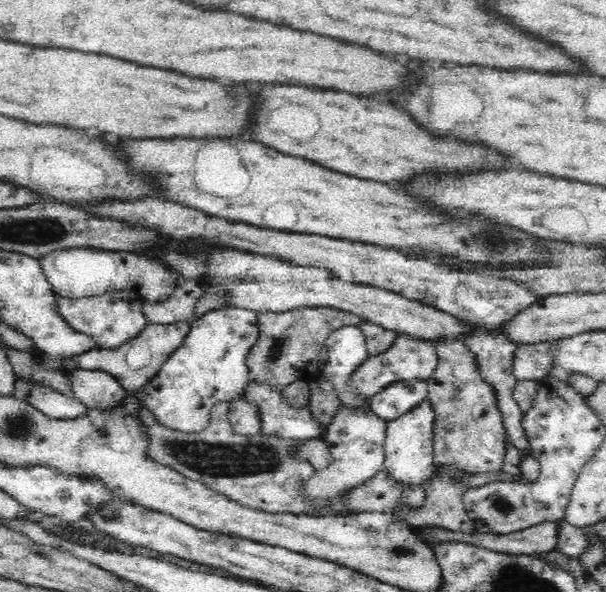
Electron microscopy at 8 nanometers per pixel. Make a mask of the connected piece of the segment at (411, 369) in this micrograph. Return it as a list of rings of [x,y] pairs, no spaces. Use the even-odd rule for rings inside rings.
[[[398,335],[394,344],[386,352],[369,356],[366,362],[357,366],[350,385],[356,386],[357,394],[362,398],[370,399],[375,394],[382,392],[386,386],[396,381],[426,381],[430,379],[437,369],[439,356],[434,342]]]

